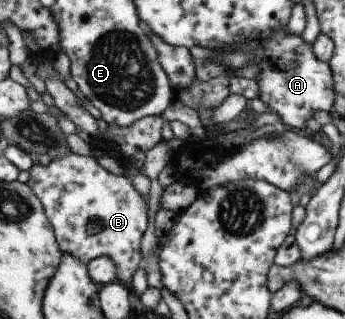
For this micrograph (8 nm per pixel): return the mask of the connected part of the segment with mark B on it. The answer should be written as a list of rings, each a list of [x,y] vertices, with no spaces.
[[[71,153],[66,157],[52,161],[47,166],[37,163],[31,171],[33,178],[30,187],[42,199],[47,216],[57,231],[58,241],[64,253],[74,254],[83,262],[90,264],[102,256],[111,257],[120,270],[120,281],[131,287],[137,267],[143,267],[141,243],[151,225],[151,213],[147,197],[135,187],[129,176],[120,176],[107,171],[94,156],[85,157]]]

